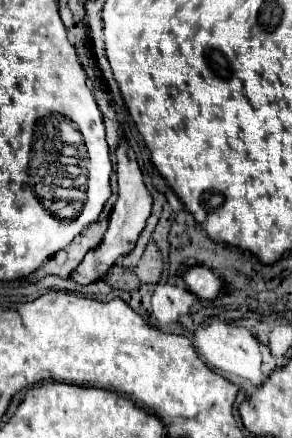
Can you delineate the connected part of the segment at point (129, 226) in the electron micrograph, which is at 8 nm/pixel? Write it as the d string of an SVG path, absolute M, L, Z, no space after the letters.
M121 139L121 145L117 149L117 183L119 183L119 199L117 199L117 203L113 207L113 213L109 217L109 229L105 231L101 245L91 249L85 255L85 259L71 273L71 279L79 285L89 285L89 283L101 279L117 263L119 257L131 253L135 243L137 243L137 237L143 231L145 221L151 213L151 195L145 189L141 169L135 161L135 153L133 153L133 149L129 147L129 143L125 139Z

